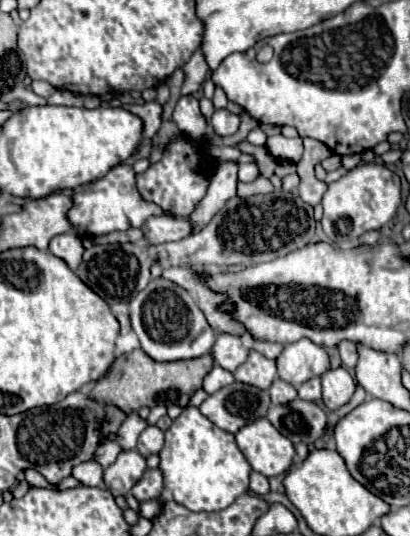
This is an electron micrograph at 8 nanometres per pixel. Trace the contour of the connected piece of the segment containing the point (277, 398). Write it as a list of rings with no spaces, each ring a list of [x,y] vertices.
[[[275,379],[273,385],[269,387],[269,395],[271,395],[271,403],[275,405],[281,405],[281,403],[289,403],[297,397],[297,391],[293,385],[289,385],[287,381],[281,381],[281,379]]]

